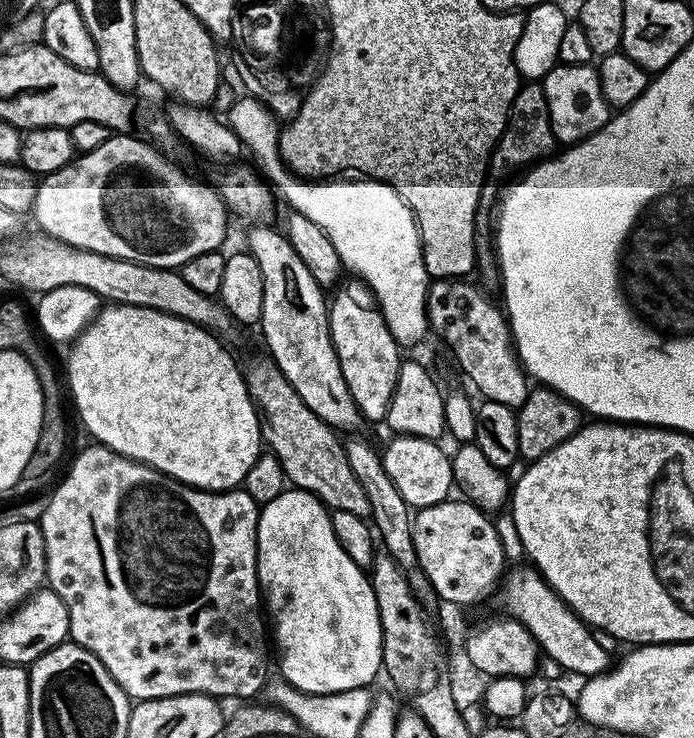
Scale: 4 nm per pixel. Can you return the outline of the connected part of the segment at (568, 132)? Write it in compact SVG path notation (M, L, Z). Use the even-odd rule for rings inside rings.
M561 64L544 75L552 132L561 145L571 146L600 132L610 119L610 106L604 101L600 73L592 64Z

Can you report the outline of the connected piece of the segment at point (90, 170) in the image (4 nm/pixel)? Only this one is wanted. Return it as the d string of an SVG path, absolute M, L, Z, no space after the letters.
M109 135L98 150L77 155L62 170L43 177L36 185L36 197L30 209L30 216L40 227L37 229L61 244L155 268L178 270L190 258L198 258L198 254L221 251L228 236L230 213L219 193L187 176L171 155L134 135Z

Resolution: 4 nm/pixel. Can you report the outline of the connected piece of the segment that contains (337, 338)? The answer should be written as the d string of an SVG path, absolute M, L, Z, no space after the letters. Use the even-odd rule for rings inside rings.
M359 278L351 279L345 279L331 293L328 305L329 334L332 336L334 350L337 351L338 362L341 363L342 375L346 378L350 394L363 419L368 422L383 421L387 417L390 398L398 382L402 348L390 334L380 309L376 307L376 298L367 284Z

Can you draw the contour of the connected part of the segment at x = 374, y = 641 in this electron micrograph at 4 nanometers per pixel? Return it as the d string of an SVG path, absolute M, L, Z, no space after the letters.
M295 486L285 487L274 502L266 502L260 509L258 518L258 530L256 531L256 573L260 583L261 593L266 594L266 612L270 617L270 628L276 631L274 644L280 647L280 672L279 675L287 680L298 690L309 692L310 694L334 694L335 692L345 692L355 688L363 688L371 685L372 679L376 675L381 675L383 658L383 632L380 625L379 606L375 600L375 592L372 589L372 581L369 573L351 560L350 555L346 554L342 546L339 545L338 538L334 534L334 526L329 509L312 492L304 488Z

